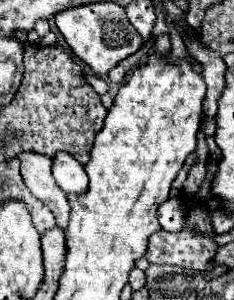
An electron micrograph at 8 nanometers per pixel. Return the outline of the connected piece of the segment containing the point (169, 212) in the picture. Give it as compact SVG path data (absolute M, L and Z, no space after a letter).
M171 197L159 207L159 223L165 231L181 231L183 229L183 205Z

